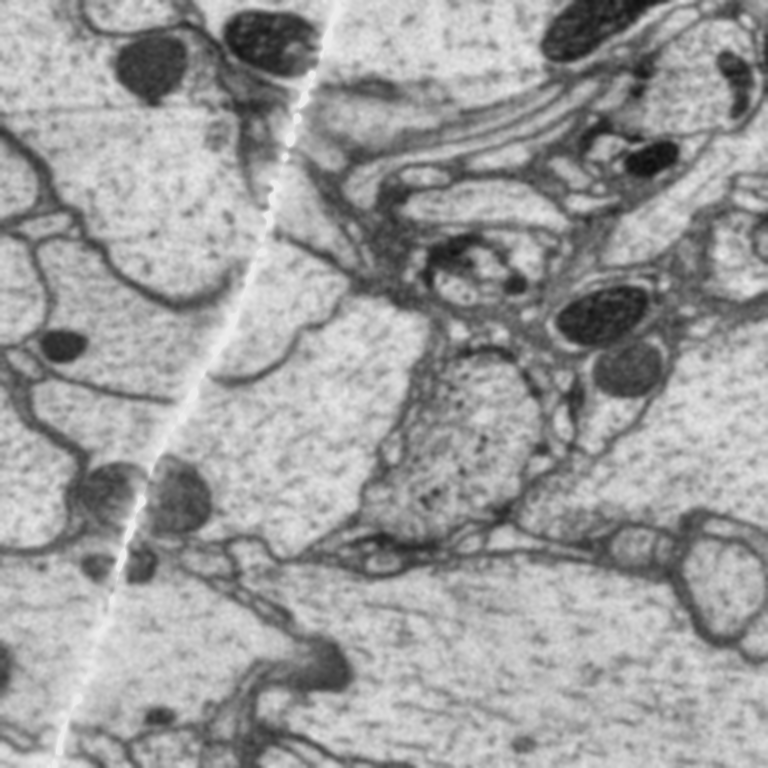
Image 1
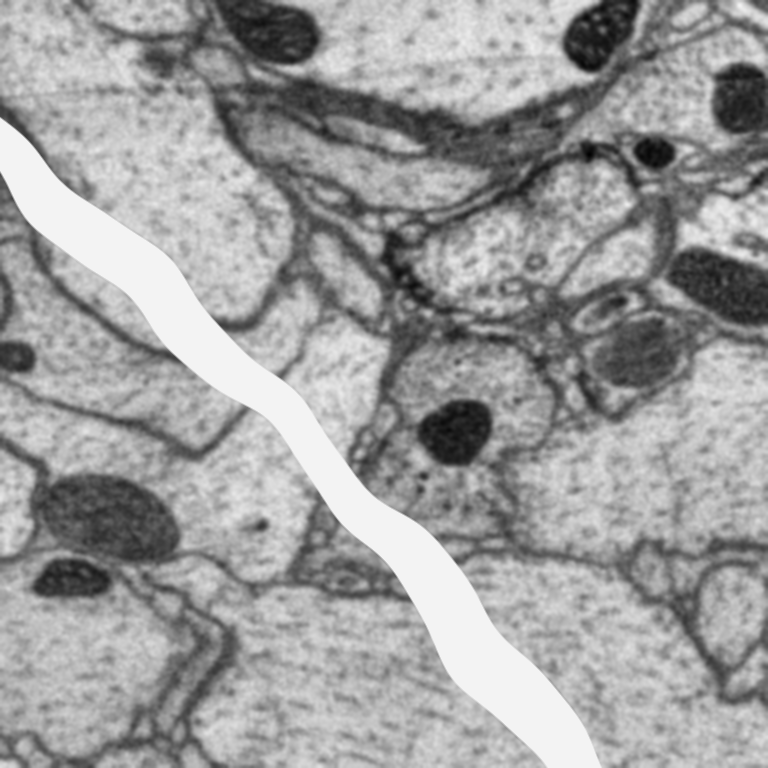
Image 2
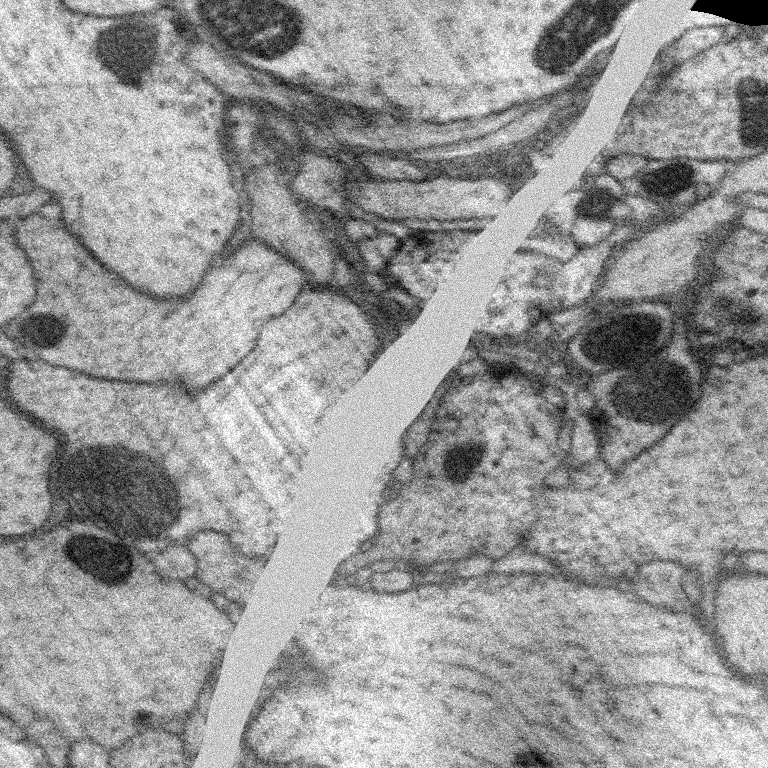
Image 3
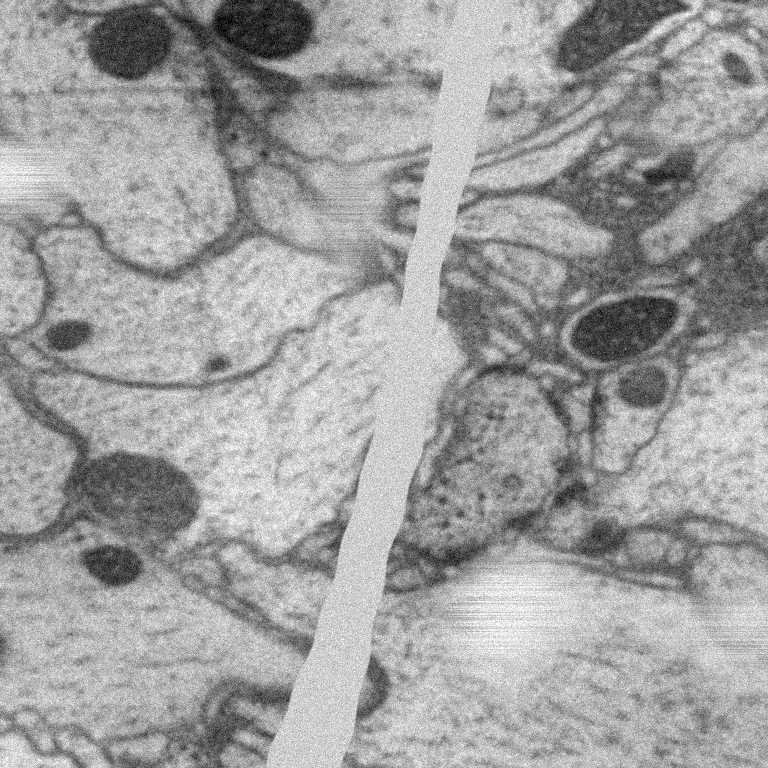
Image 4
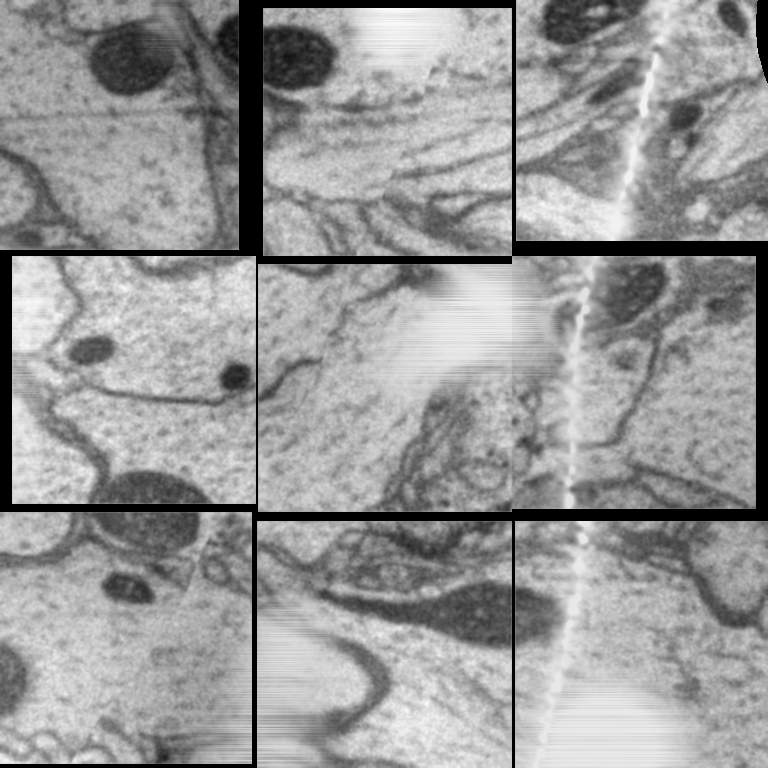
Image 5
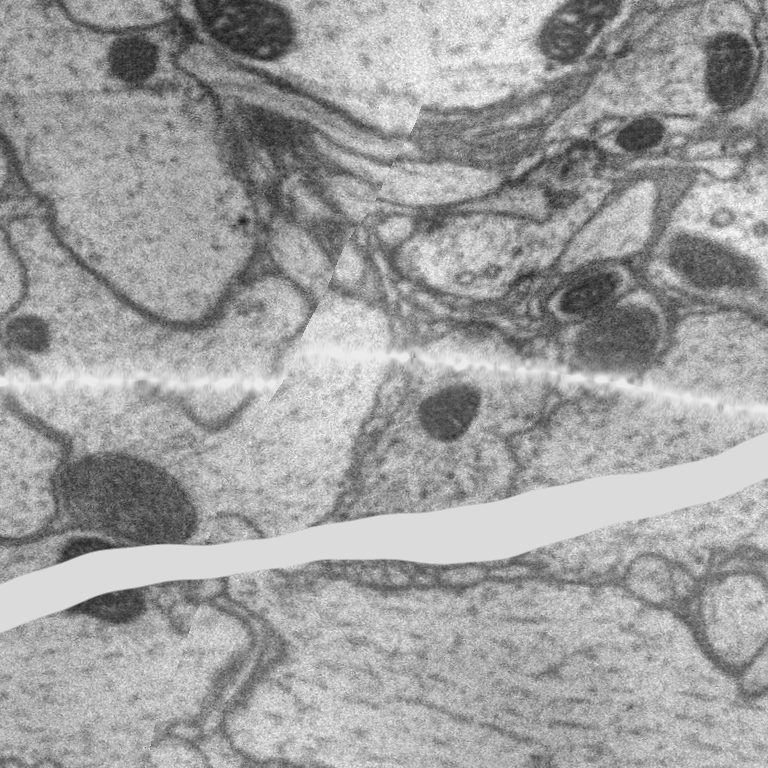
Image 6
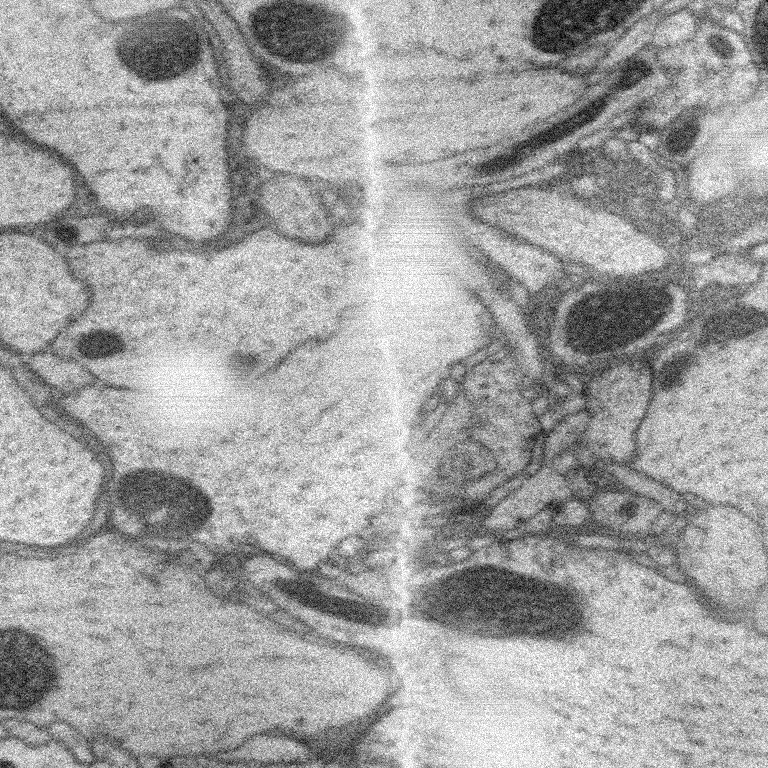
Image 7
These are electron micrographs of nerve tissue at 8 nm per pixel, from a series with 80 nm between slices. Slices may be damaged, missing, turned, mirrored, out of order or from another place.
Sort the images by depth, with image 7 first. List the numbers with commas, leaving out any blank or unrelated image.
7, 5, 4, 1, 3, 6, 2

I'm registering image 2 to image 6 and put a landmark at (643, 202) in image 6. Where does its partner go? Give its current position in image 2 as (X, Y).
(661, 222)

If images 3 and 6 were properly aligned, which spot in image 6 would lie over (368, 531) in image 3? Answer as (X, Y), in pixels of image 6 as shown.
(353, 485)

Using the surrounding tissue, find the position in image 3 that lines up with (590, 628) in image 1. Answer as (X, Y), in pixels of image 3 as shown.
(611, 651)

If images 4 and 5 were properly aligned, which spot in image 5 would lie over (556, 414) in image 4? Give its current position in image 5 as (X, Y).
(523, 399)

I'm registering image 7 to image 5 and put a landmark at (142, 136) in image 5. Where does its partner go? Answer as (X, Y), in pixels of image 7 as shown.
(168, 129)

